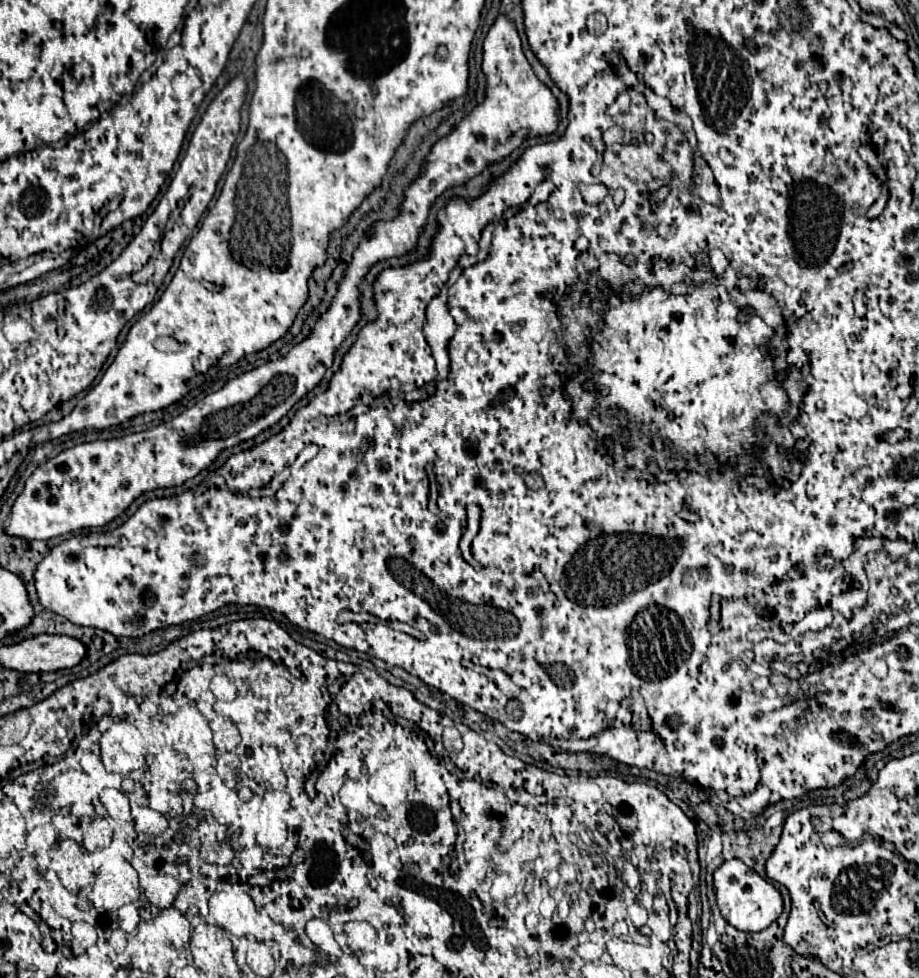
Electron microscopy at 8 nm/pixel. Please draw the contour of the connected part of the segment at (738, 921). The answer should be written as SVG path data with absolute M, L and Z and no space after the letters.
M740 859L724 861L714 873L716 903L722 917L740 931L762 931L782 913L782 895L780 891L762 879L756 871L746 871L746 863Z

